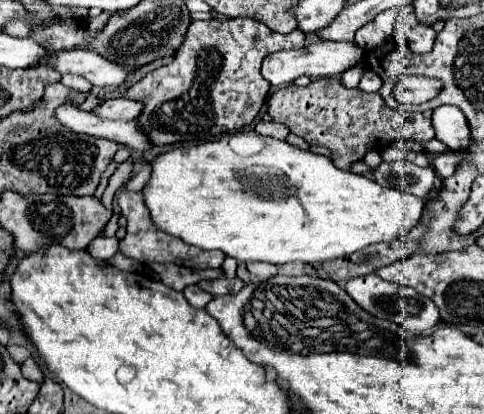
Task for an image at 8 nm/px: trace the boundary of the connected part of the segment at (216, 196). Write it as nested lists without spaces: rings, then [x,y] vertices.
[[[254,130],[157,155],[151,161],[151,179],[141,193],[157,229],[199,249],[219,249],[237,261],[267,261],[275,265],[291,261],[317,265],[351,255],[371,243],[393,241],[417,225],[425,207],[425,201],[411,193],[385,189],[365,175],[337,169],[329,157],[303,151]]]

